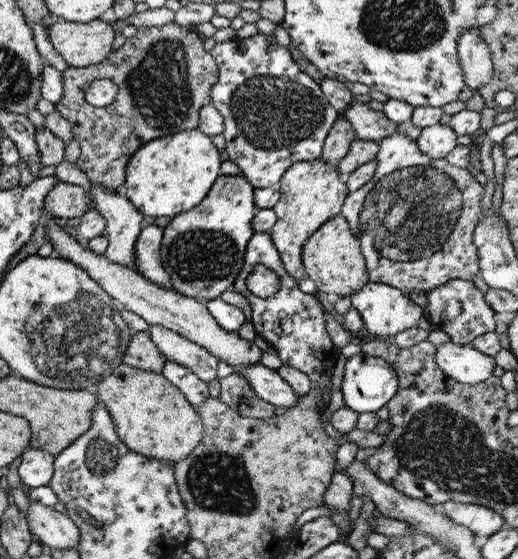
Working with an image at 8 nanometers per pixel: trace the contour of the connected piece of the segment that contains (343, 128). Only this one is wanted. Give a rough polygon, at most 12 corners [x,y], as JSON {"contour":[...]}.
{"contour":[[340,116],[330,127],[319,159],[339,162],[355,140]]}

